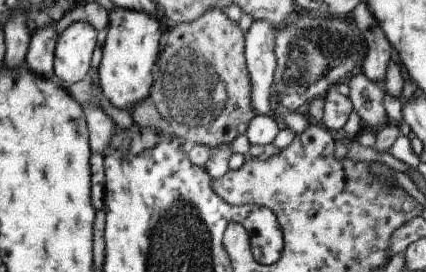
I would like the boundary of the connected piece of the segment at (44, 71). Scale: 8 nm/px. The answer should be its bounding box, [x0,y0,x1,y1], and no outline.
[25,23,58,79]

